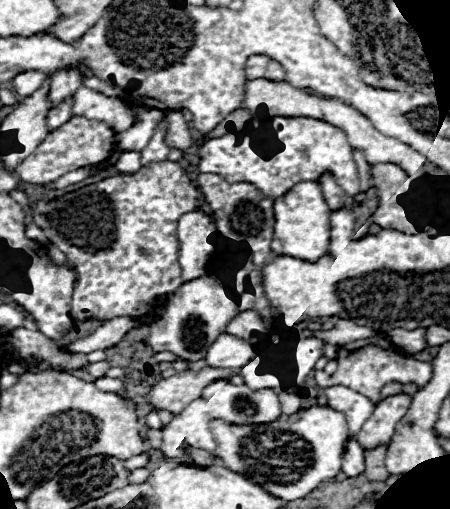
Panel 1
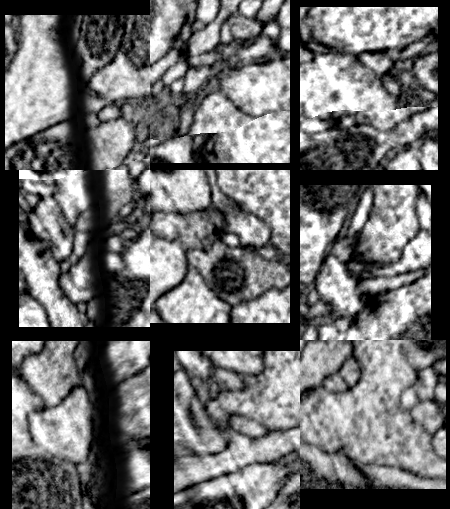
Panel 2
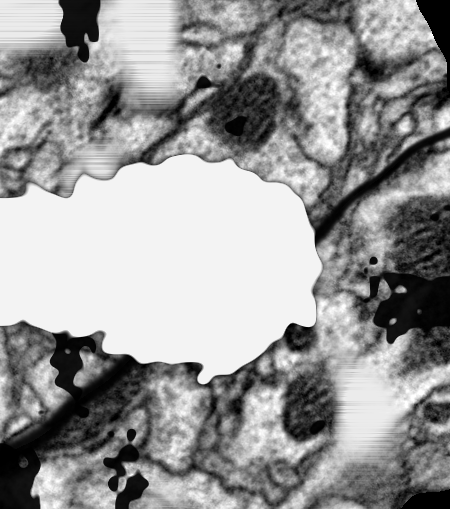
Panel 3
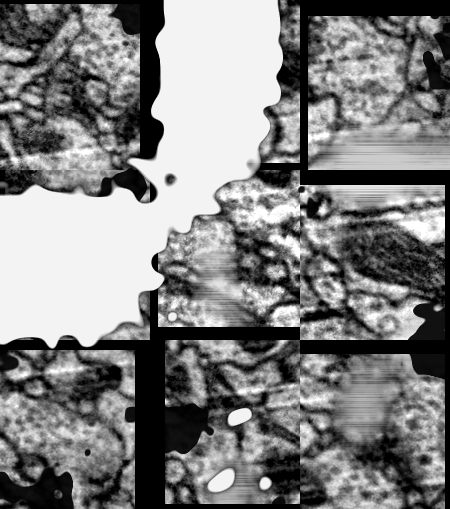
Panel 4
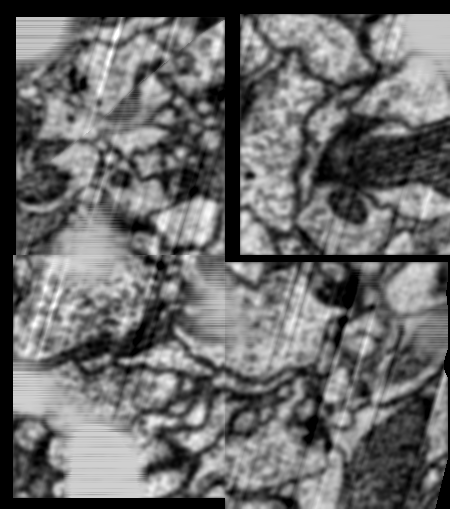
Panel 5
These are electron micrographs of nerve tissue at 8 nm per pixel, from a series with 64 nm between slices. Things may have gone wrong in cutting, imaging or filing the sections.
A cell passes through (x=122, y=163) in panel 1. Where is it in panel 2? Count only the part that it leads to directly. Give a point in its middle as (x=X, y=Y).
(x=342, y=249)

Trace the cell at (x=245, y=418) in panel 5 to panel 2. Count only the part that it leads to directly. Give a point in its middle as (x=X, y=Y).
(x=350, y=371)

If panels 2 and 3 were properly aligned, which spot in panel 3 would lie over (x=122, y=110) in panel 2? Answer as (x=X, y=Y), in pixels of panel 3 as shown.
(x=339, y=252)

